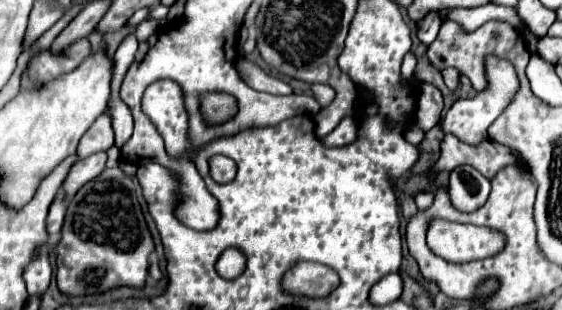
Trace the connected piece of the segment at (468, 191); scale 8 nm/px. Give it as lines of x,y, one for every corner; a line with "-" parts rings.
460,166
450,174
450,202
460,212
474,212
488,200
490,180
472,166

